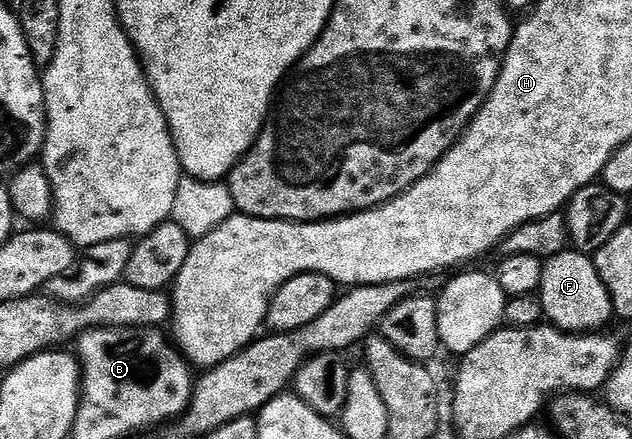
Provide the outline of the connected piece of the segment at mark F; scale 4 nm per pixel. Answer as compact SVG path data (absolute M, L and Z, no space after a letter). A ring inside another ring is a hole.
M564 251L546 258L543 267L543 284L541 286L541 296L543 299L543 316L550 324L554 325L557 329L562 329L564 333L593 333L596 331L603 331L608 328L607 324L613 321L613 303L609 299L609 291L605 291L605 283L601 283L601 275L597 275L597 267L594 260L588 254L577 253L574 251Z

